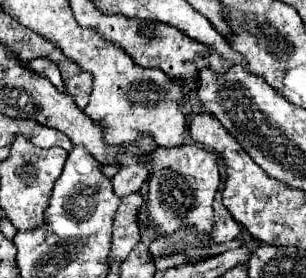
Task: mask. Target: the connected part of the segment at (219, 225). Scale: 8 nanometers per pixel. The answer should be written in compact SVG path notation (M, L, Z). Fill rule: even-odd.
M223 184L219 186L219 192L215 194L215 202L213 202L213 208L215 208L215 228L213 228L213 238L215 240L221 240L221 242L229 242L233 238L237 238L241 232L243 232L243 226L229 214L229 210L223 206L221 202L221 188Z

